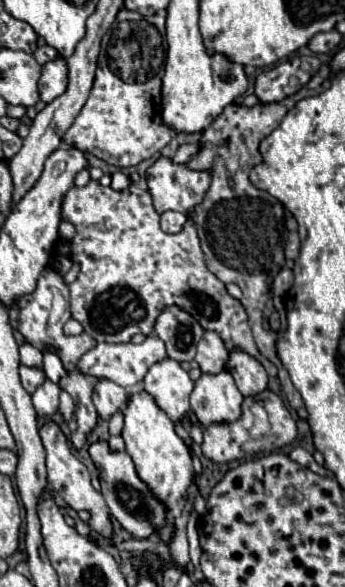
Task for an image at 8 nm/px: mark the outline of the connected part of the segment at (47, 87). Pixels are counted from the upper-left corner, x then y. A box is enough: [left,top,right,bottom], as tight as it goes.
[38,56,68,102]

